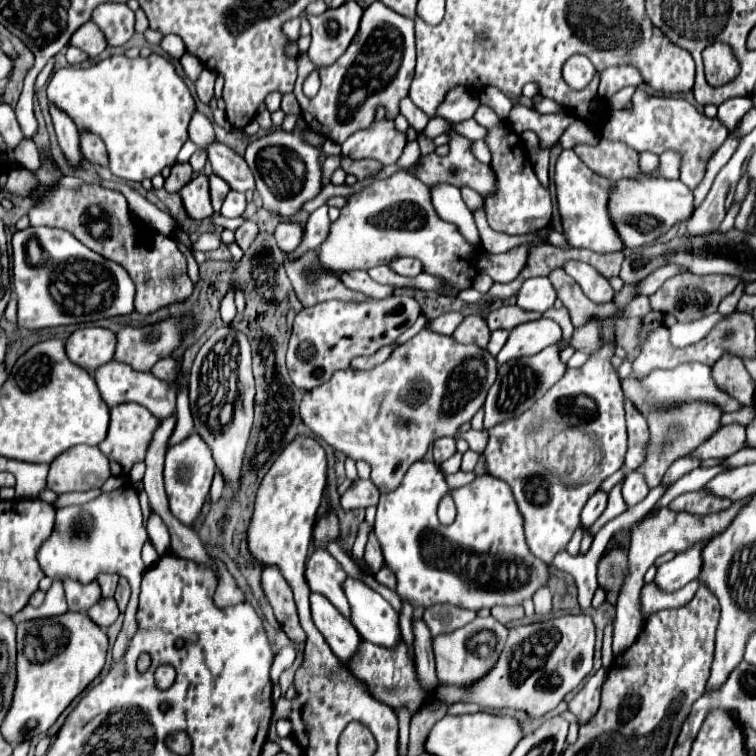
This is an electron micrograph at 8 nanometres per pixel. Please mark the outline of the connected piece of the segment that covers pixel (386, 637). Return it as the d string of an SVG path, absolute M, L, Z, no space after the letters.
M346 577L342 591L350 603L350 621L364 641L382 647L398 645L398 613L380 593L354 577Z

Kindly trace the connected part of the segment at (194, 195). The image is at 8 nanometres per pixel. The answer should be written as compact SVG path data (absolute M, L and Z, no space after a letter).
M196 175L192 181L188 181L180 189L182 205L192 219L206 219L214 213L210 205L210 193L208 193L208 177L206 175Z

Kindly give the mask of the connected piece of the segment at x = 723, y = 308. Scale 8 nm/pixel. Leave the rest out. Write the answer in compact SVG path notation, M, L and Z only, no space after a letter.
M738 283L738 287L730 293L730 297L724 297L724 299L722 299L722 305L718 307L718 313L730 315L730 313L736 309L736 303L740 301L740 297L744 295L744 287L746 287L746 283Z

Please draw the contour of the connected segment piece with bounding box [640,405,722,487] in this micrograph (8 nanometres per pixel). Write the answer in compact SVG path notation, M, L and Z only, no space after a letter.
M686 405L686 409L658 409L658 413L650 413L648 427L650 427L650 445L648 445L648 457L646 463L640 467L640 471L646 475L646 481L650 487L658 487L662 483L664 473L668 467L680 459L692 453L698 445L708 441L718 429L720 429L720 417L718 409L714 405Z

